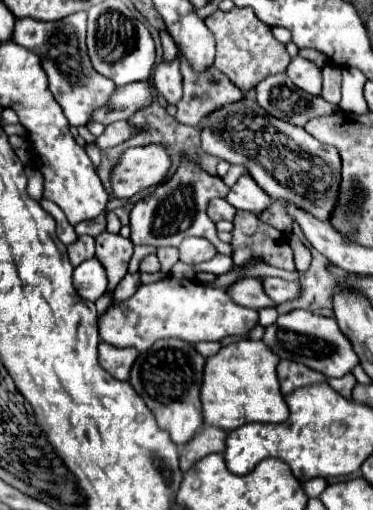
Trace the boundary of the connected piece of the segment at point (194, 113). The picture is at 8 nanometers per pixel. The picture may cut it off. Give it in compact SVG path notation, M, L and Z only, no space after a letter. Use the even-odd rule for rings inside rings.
M177 52L183 74L183 98L177 102L175 120L185 126L197 126L213 108L243 98L243 92L217 68L195 72L189 60Z

